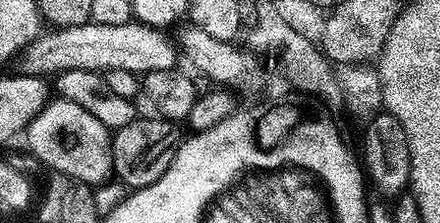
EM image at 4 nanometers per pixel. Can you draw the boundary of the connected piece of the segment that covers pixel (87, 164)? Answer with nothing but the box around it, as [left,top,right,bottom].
[26,97,113,184]

